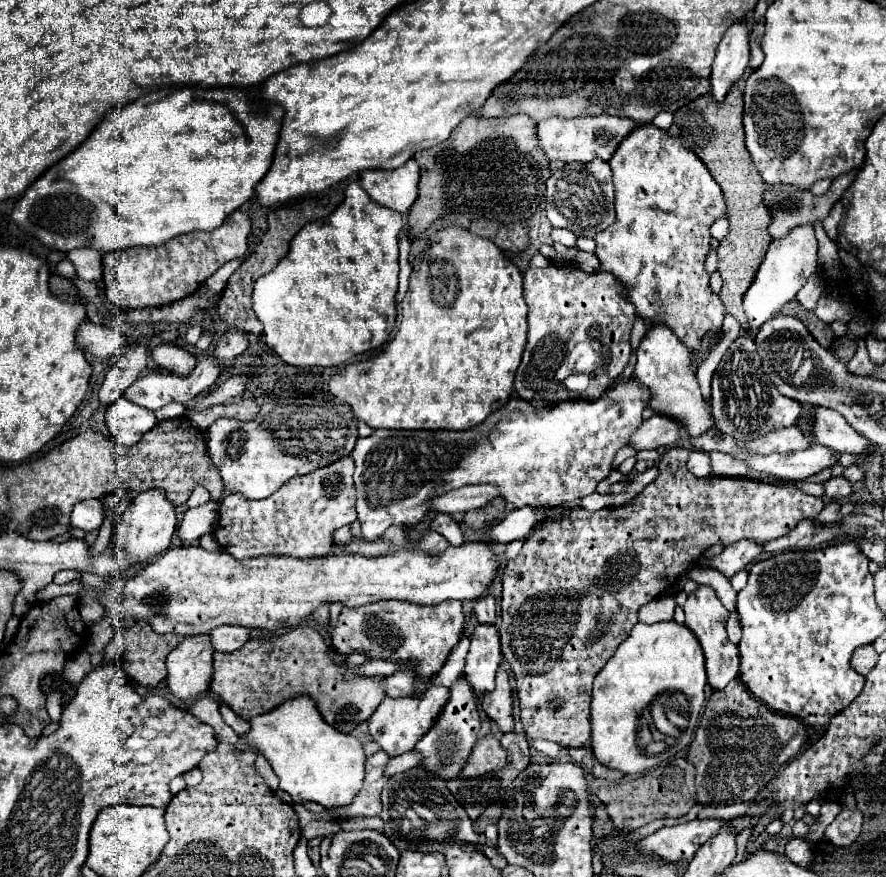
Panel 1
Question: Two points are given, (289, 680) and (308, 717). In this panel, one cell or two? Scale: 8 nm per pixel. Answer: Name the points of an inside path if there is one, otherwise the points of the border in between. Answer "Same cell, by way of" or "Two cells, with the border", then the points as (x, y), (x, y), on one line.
Two cells, with the border (280, 705), (286, 702), (286, 699), (303, 694), (309, 695), (315, 701), (315, 706), (317, 706), (318, 711), (327, 723)

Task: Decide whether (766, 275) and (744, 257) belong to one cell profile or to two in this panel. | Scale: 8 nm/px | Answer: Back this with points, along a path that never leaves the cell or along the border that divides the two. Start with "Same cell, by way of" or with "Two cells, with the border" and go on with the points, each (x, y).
Two cells, with the border (745, 294), (748, 287), (750, 287), (750, 283), (754, 280), (755, 272), (759, 269), (760, 263), (764, 260), (770, 243)

